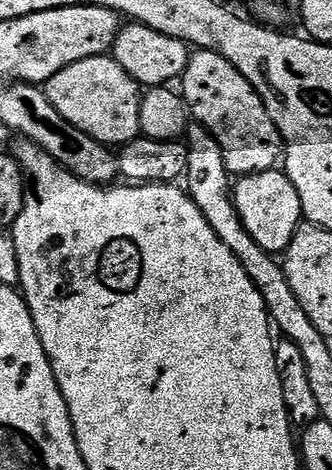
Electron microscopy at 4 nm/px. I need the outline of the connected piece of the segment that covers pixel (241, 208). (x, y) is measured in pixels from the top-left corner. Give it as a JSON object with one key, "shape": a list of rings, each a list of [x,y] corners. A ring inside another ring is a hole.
{"shape":[[[283,169],[267,170],[261,174],[245,174],[235,183],[234,197],[236,207],[242,216],[242,224],[246,224],[246,232],[258,240],[262,249],[273,256],[283,255],[290,240],[294,240],[296,230],[302,224],[304,213],[298,200],[298,192],[288,179]]]}

